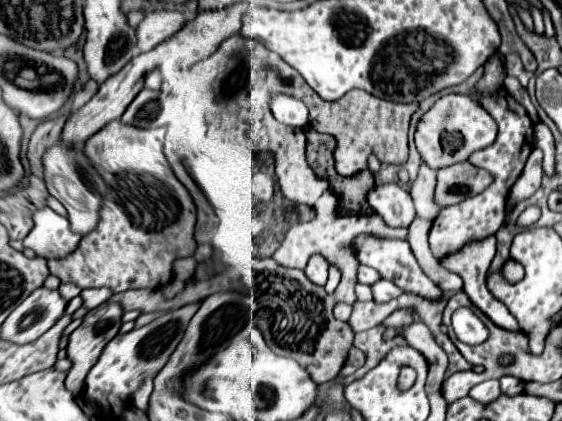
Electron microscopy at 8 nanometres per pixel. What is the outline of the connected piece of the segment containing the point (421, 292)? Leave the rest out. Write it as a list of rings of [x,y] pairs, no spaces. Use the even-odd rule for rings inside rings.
[[[357,235],[351,243],[353,247],[353,255],[359,259],[359,263],[373,267],[381,279],[389,279],[393,281],[399,289],[403,289],[403,293],[413,293],[431,301],[439,301],[443,291],[421,271],[411,247],[407,241],[401,239],[381,239],[381,237],[373,237],[373,235]]]

